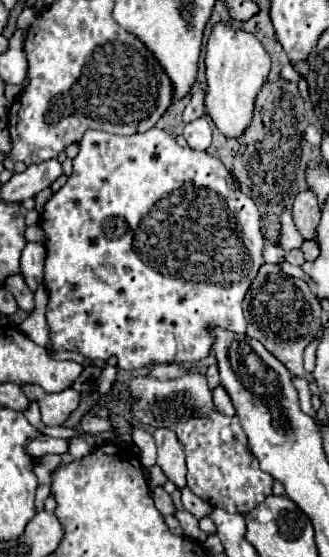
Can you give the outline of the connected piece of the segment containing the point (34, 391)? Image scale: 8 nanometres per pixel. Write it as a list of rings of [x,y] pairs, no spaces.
[[[23,385],[23,389],[29,397],[33,397],[33,401],[39,401],[41,421],[49,427],[61,427],[77,409],[81,399],[81,395],[73,389],[65,389],[61,393],[45,393],[37,385]]]

